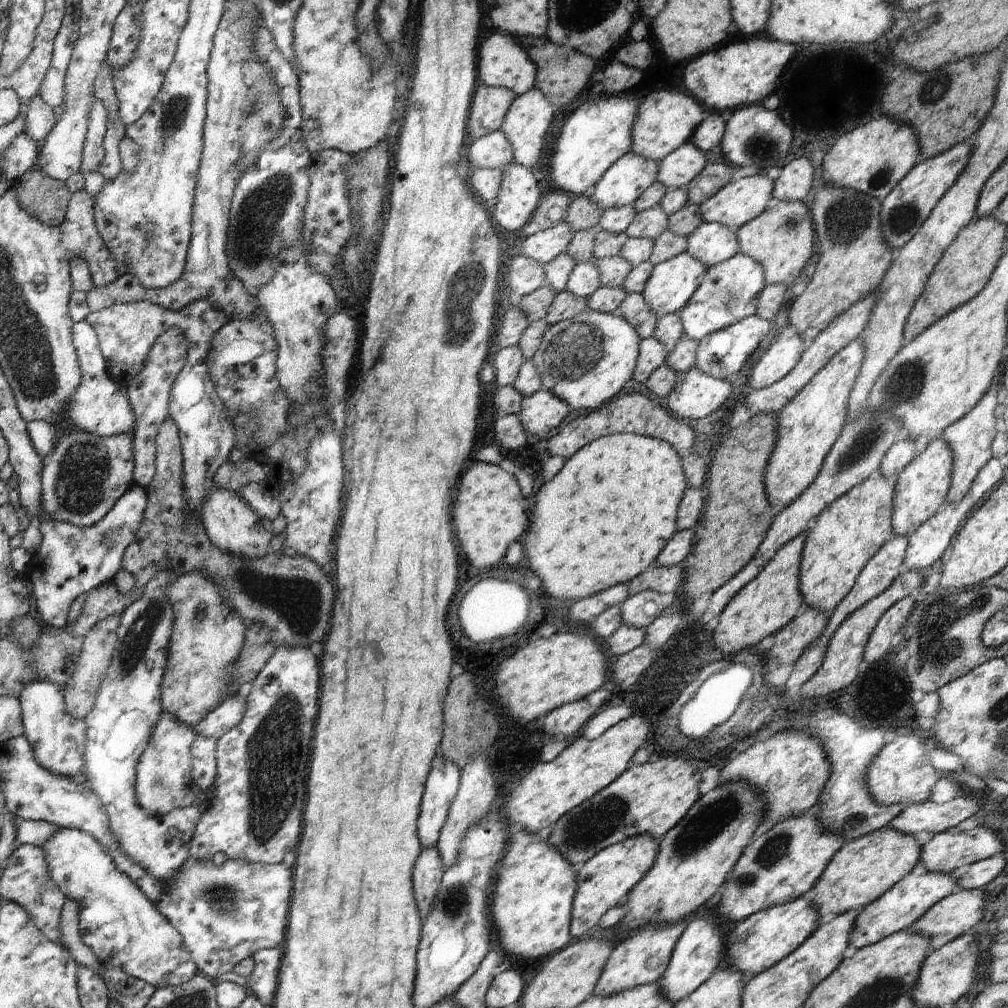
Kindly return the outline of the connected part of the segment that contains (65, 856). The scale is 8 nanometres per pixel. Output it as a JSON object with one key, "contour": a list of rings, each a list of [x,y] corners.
{"contour":[[[76,829],[59,830],[43,847],[49,875],[58,890],[68,899],[74,899],[79,908],[79,931],[84,944],[92,949],[95,957],[116,969],[122,969],[134,978],[143,980],[155,989],[184,984],[199,974],[199,968],[191,960],[182,935],[162,916],[148,897],[128,875],[121,873],[108,851],[88,833]]]}

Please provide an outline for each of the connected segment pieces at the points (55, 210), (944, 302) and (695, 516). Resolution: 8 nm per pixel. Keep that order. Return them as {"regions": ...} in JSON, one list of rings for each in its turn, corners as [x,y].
{"regions":[[[[32,168],[14,180],[19,205],[45,225],[58,226],[63,222],[71,192],[65,181],[57,181],[38,168]]],[[[988,216],[983,219],[972,219],[972,222],[958,233],[940,257],[926,281],[924,292],[918,297],[916,304],[912,307],[912,312],[908,315],[903,330],[906,344],[920,336],[921,332],[949,312],[972,300],[988,284],[1000,257],[1005,253],[1006,227],[994,217]]],[[[706,484],[700,488],[687,487],[676,515],[676,531],[694,530],[700,524],[709,492]]]]}

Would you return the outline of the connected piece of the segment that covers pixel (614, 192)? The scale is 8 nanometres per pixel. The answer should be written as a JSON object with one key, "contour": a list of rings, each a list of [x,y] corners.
{"contour":[[[632,152],[621,156],[588,193],[600,210],[632,205],[657,180],[658,163]]]}

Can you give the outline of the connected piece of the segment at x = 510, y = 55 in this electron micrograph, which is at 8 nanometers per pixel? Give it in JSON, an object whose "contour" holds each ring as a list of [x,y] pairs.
{"contour":[[[494,32],[492,36],[486,34],[478,42],[476,72],[479,84],[487,87],[502,87],[514,94],[523,95],[534,87],[536,69],[537,66],[514,36]]]}

